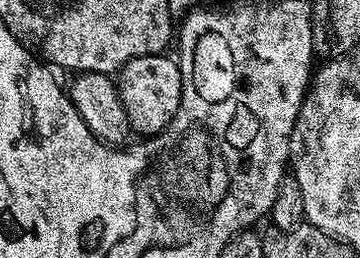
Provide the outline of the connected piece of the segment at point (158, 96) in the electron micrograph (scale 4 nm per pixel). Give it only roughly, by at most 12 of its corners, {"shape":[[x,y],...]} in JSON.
{"shape":[[170,54],[131,59],[117,73],[132,132],[166,129],[181,101]]}

